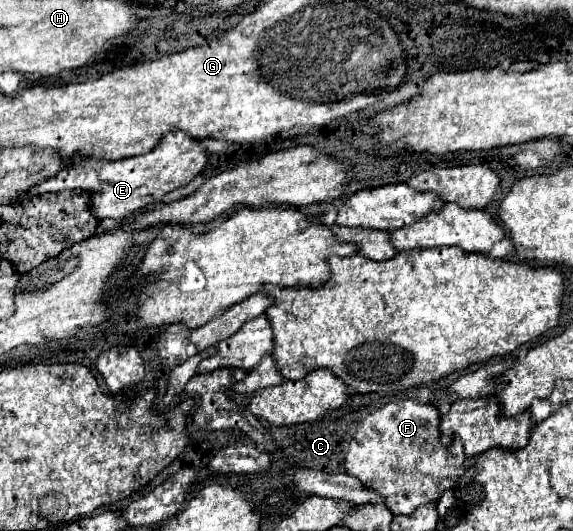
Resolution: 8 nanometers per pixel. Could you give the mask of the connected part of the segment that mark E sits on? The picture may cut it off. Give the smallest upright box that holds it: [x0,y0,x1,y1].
[28,132,210,222]

